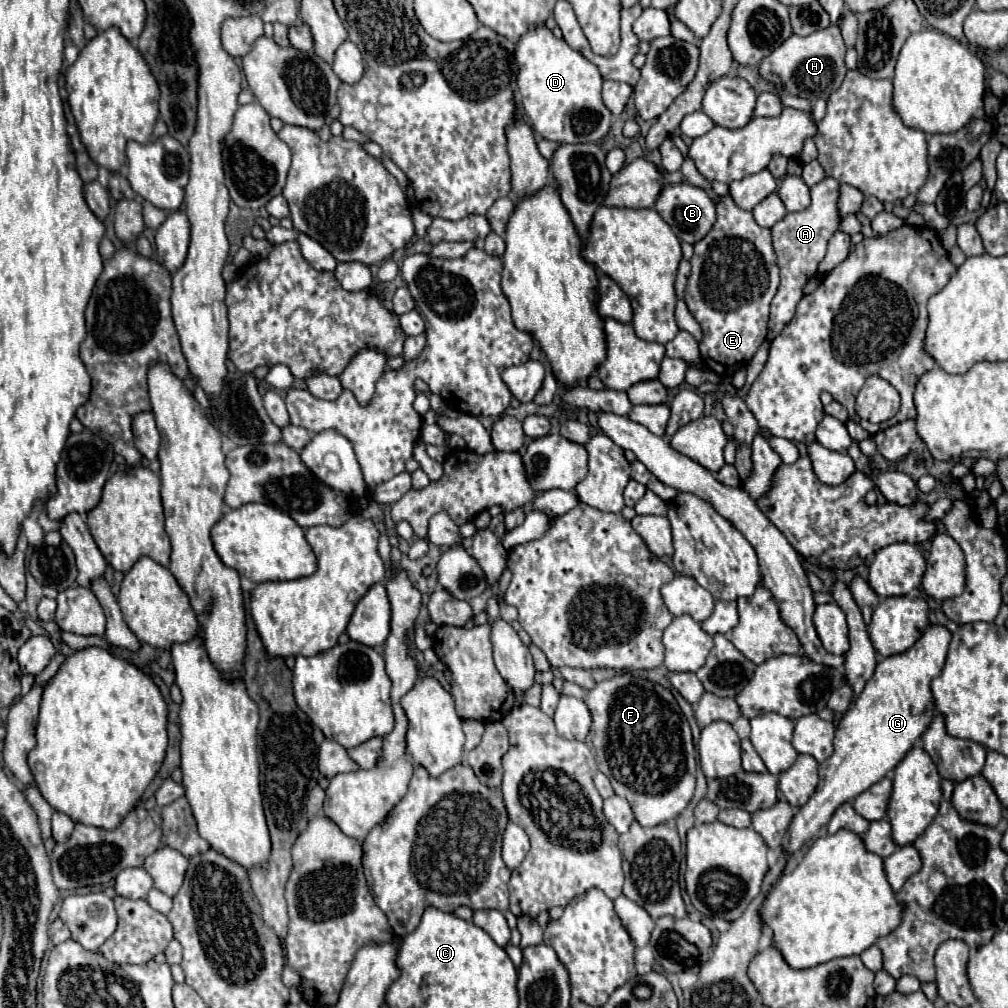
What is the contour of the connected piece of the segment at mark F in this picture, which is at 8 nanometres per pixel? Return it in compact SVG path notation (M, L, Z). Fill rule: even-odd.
M626 672L610 680L596 682L596 686L590 688L586 696L588 698L584 698L584 702L592 714L592 728L586 738L586 744L596 754L598 770L608 776L614 792L630 802L640 826L656 826L674 820L686 808L694 794L696 756L690 724L672 692L656 682Z

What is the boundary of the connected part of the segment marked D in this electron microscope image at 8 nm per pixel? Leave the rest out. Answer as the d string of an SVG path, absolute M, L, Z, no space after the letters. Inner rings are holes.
M532 26L516 44L518 92L534 132L546 140L578 144L598 142L608 134L612 114L602 102L602 76L580 52L556 38L546 26Z

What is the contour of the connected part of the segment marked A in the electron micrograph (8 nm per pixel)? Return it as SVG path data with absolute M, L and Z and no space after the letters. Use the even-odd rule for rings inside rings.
M824 178L822 182L810 188L812 204L800 212L788 212L780 222L772 226L772 246L778 258L780 268L780 288L770 306L770 330L768 340L778 336L782 328L792 320L796 304L804 296L804 286L810 278L816 276L818 264L826 254L826 244L830 236L838 230L838 196L840 196L840 182L834 178Z

